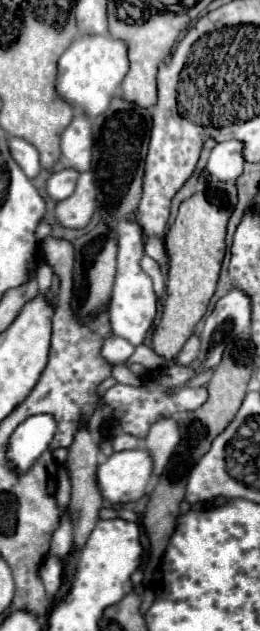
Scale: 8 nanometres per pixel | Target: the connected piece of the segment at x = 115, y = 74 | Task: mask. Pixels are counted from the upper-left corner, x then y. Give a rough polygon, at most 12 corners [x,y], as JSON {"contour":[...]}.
{"contour":[[78,37],[58,59],[56,93],[88,117],[110,105],[128,51]]}

